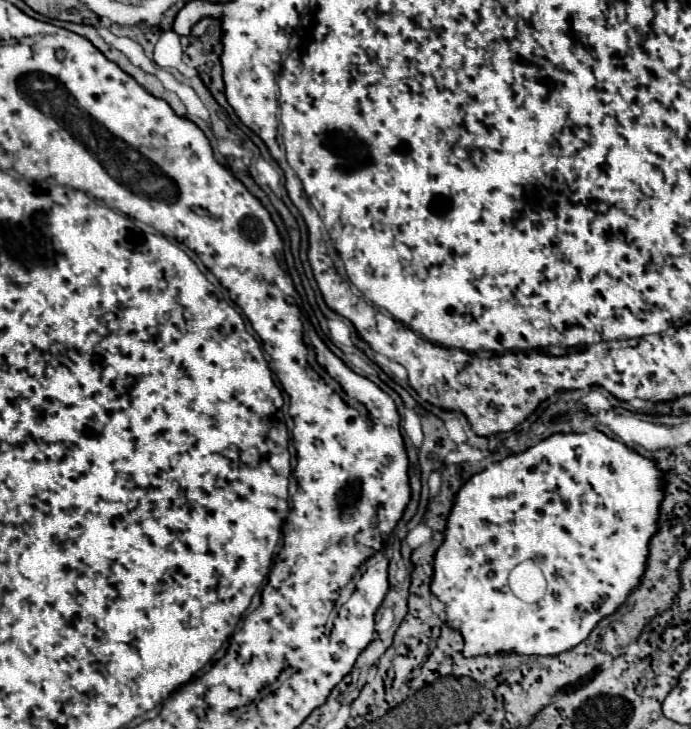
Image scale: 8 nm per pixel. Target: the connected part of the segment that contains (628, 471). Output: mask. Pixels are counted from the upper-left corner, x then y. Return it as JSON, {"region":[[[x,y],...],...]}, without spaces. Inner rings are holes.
{"region":[[[591,429],[587,433],[553,433],[551,437],[539,441],[527,451],[509,455],[503,461],[497,461],[489,465],[487,469],[483,469],[481,473],[475,473],[473,477],[469,477],[457,491],[451,513],[445,521],[443,543],[433,555],[433,579],[431,579],[431,593],[435,599],[439,599],[445,605],[449,625],[453,621],[459,621],[459,625],[453,629],[457,629],[463,635],[461,655],[463,657],[479,657],[479,655],[493,657],[499,653],[517,653],[517,655],[547,657],[547,655],[559,655],[583,643],[589,637],[589,633],[595,629],[595,625],[607,615],[615,613],[627,601],[627,597],[641,585],[641,577],[645,573],[647,557],[649,557],[649,541],[659,531],[659,507],[665,499],[665,487],[667,487],[665,471],[659,469],[653,459],[641,457],[637,451],[629,449],[625,443],[615,441],[597,429]],[[525,559],[533,559],[541,567],[547,579],[547,593],[537,603],[519,601],[517,597],[511,595],[511,589],[507,585],[509,571]]]}

